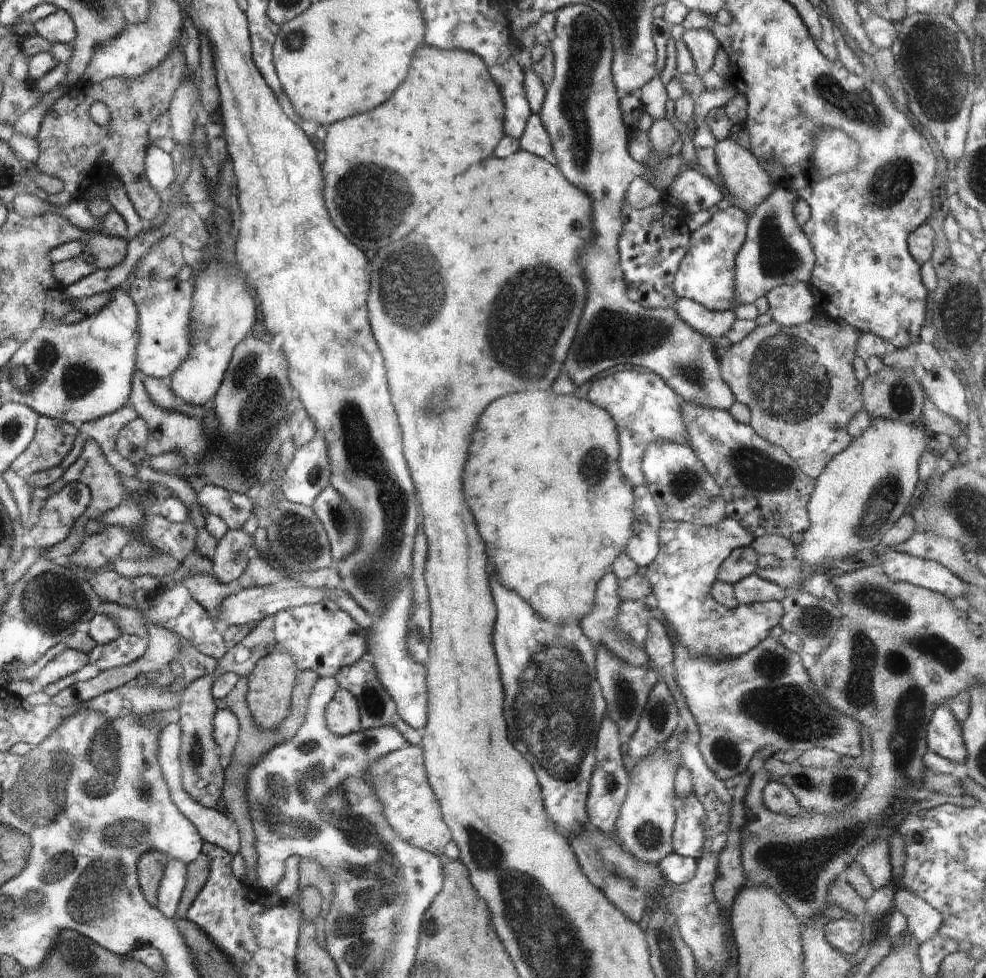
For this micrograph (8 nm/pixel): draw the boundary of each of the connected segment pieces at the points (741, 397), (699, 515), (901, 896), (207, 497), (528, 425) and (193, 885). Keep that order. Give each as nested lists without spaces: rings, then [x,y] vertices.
[[[834,319],[826,326],[812,320],[800,327],[784,327],[776,321],[758,325],[741,342],[732,343],[719,360],[722,379],[728,384],[735,401],[748,406],[750,427],[757,436],[782,448],[797,462],[799,470],[814,481],[819,479],[826,464],[850,444],[846,424],[863,408],[861,386],[854,377],[853,361],[856,356],[858,333],[842,320]]]
[[[650,442],[640,460],[642,478],[656,504],[661,521],[683,521],[696,526],[714,526],[726,516],[725,501],[714,478],[708,474],[694,450],[686,444]]]
[[[897,889],[893,905],[906,918],[907,931],[918,940],[918,945],[938,934],[942,916],[923,900],[920,893]]]
[[[214,485],[206,486],[203,502],[208,512],[222,518],[229,530],[242,529],[255,506],[254,500],[246,494],[229,492]]]
[[[536,390],[536,392],[520,392],[520,394],[502,396],[502,398],[494,400],[476,422],[476,428],[472,432],[470,450],[468,450],[466,468],[464,468],[464,486],[462,488],[464,488],[464,500],[476,518],[476,527],[486,546],[489,570],[494,568],[498,582],[502,582],[510,590],[516,590],[520,594],[520,598],[537,614],[556,624],[562,624],[562,622],[579,624],[582,618],[588,616],[594,606],[594,594],[598,582],[610,570],[618,554],[625,552],[626,544],[632,536],[630,530],[632,530],[632,518],[634,518],[632,514],[634,494],[627,484],[624,474],[620,471],[618,434],[616,424],[610,414],[596,404],[577,398],[573,394],[552,394],[552,392]]]
[[[201,853],[193,862],[188,863],[186,868],[186,885],[172,920],[186,919],[188,908],[192,906],[200,890],[202,890],[207,882],[210,872],[210,860],[206,858],[205,853]]]

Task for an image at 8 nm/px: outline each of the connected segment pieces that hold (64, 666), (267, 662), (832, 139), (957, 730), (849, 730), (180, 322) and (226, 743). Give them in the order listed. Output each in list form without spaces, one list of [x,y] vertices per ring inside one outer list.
[[[66,649],[62,654],[58,654],[56,658],[48,662],[48,664],[36,674],[36,678],[27,683],[23,680],[20,685],[13,685],[11,690],[17,694],[24,689],[34,693],[41,692],[46,686],[81,670],[88,663],[88,654],[83,654],[73,649]]]
[[[283,650],[264,656],[252,670],[248,678],[247,706],[255,724],[262,730],[274,730],[286,720],[291,710],[292,692],[300,671],[294,666],[290,654]]]
[[[821,125],[814,136],[813,162],[824,180],[858,166],[858,144],[844,130]]]
[[[950,701],[934,710],[926,728],[926,741],[927,751],[963,765],[967,752],[962,740],[961,724],[952,714]]]
[[[771,635],[746,654],[742,654],[740,658],[730,658],[726,662],[706,656],[694,658],[686,650],[686,646],[678,642],[678,638],[672,640],[668,638],[668,646],[670,644],[674,644],[670,672],[678,682],[690,713],[697,723],[700,733],[698,751],[704,763],[719,780],[726,781],[742,775],[756,754],[768,750],[777,754],[794,750],[802,754],[821,747],[837,753],[838,756],[857,758],[864,754],[862,722],[830,706],[824,700],[824,696],[812,685],[812,680],[802,665],[801,653],[790,652]]]
[[[138,278],[130,285],[129,294],[140,312],[140,344],[137,346],[137,371],[145,377],[171,378],[174,370],[190,354],[190,310],[194,287],[175,278],[161,280]]]
[[[217,710],[212,718],[213,738],[223,766],[231,762],[239,738],[239,724],[236,716],[229,710]]]

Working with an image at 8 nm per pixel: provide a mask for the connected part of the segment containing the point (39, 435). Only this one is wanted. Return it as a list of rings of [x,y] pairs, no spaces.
[[[40,415],[32,442],[9,469],[28,480],[37,473],[58,467],[72,450],[77,434],[77,425]]]

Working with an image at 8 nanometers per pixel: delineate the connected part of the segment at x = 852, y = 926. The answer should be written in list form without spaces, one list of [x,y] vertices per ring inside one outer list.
[[[833,919],[824,926],[825,940],[842,955],[855,954],[861,943],[861,920]]]

